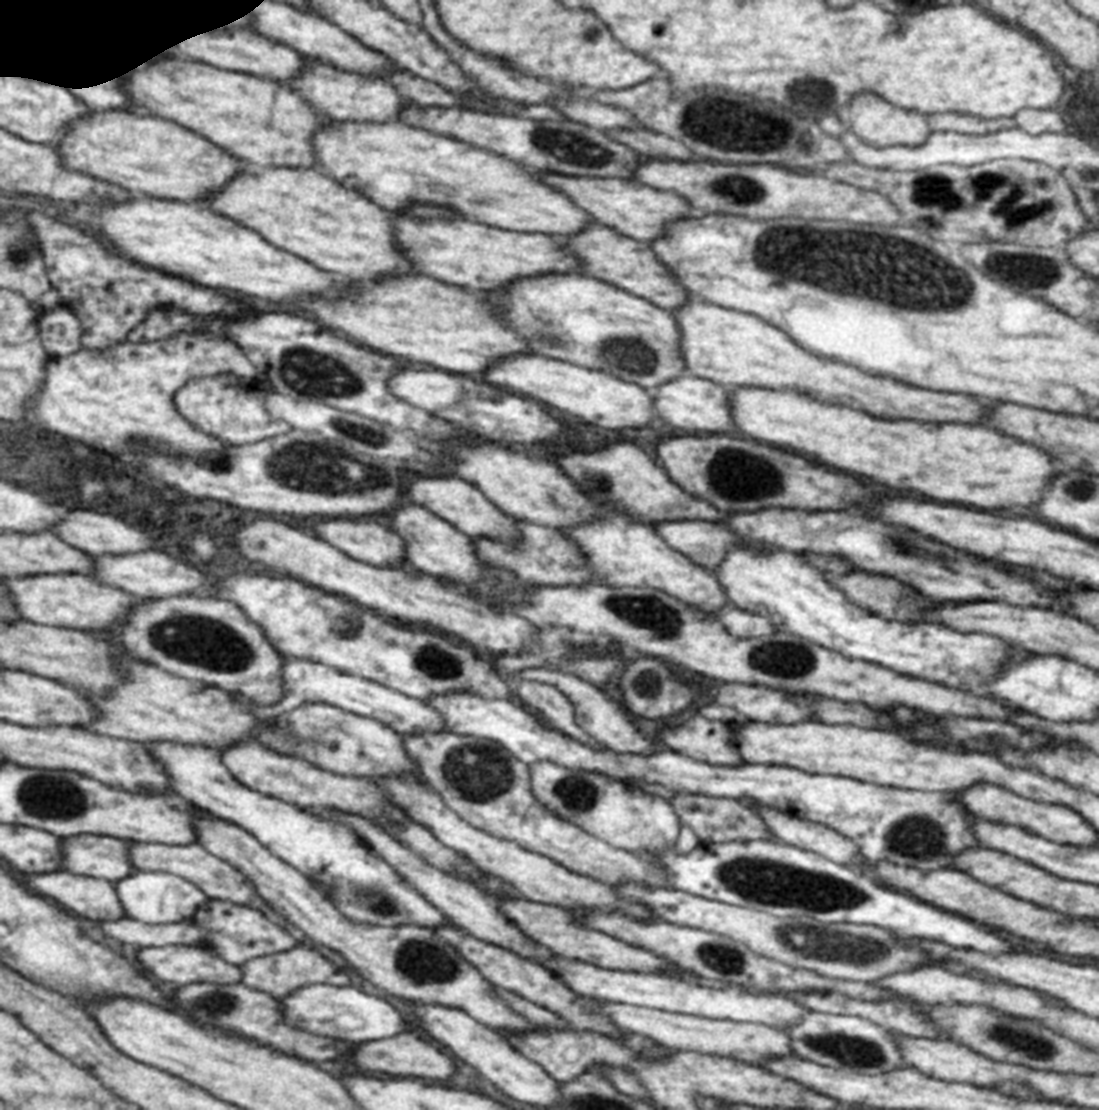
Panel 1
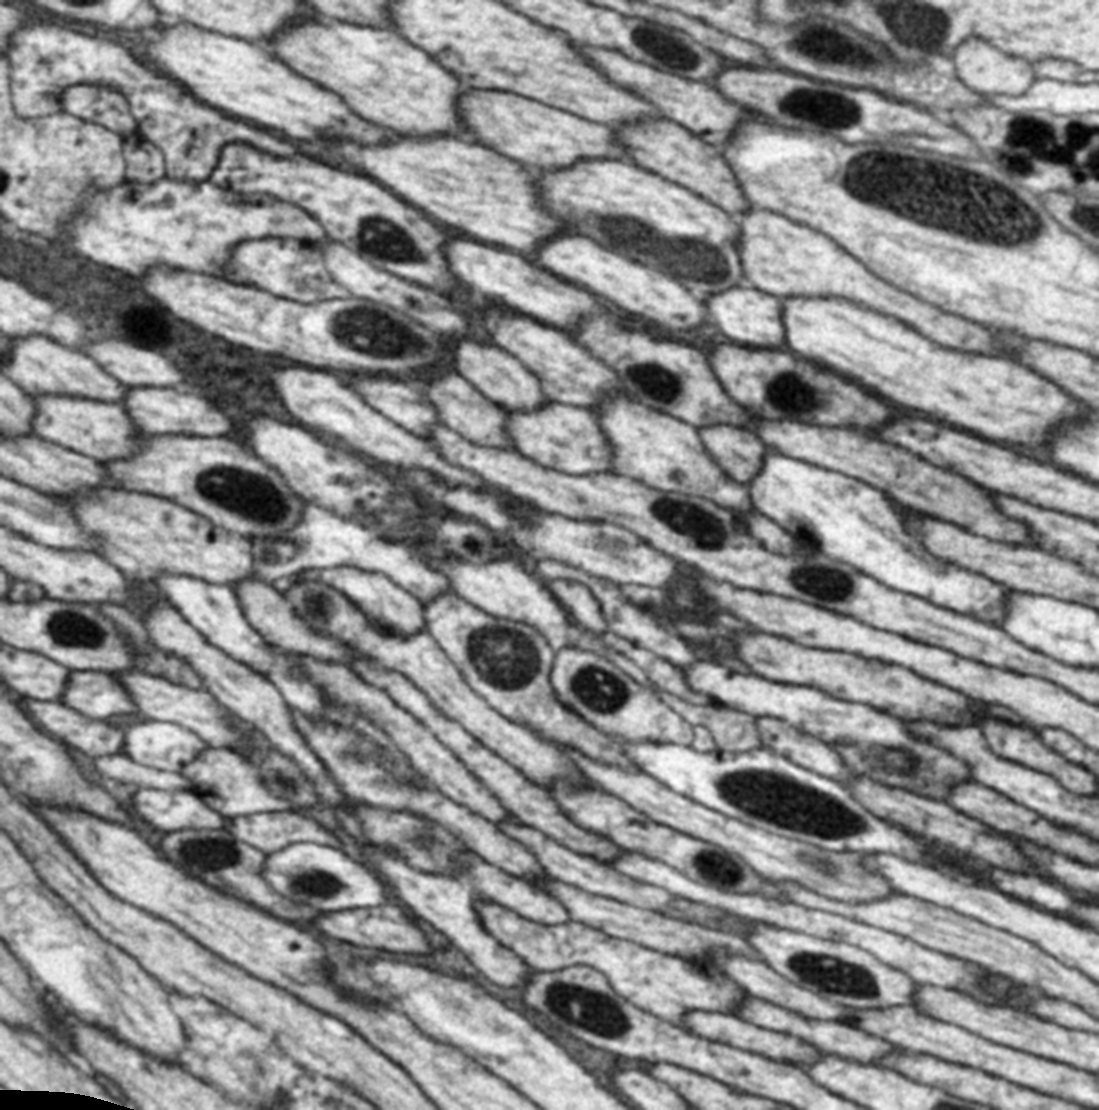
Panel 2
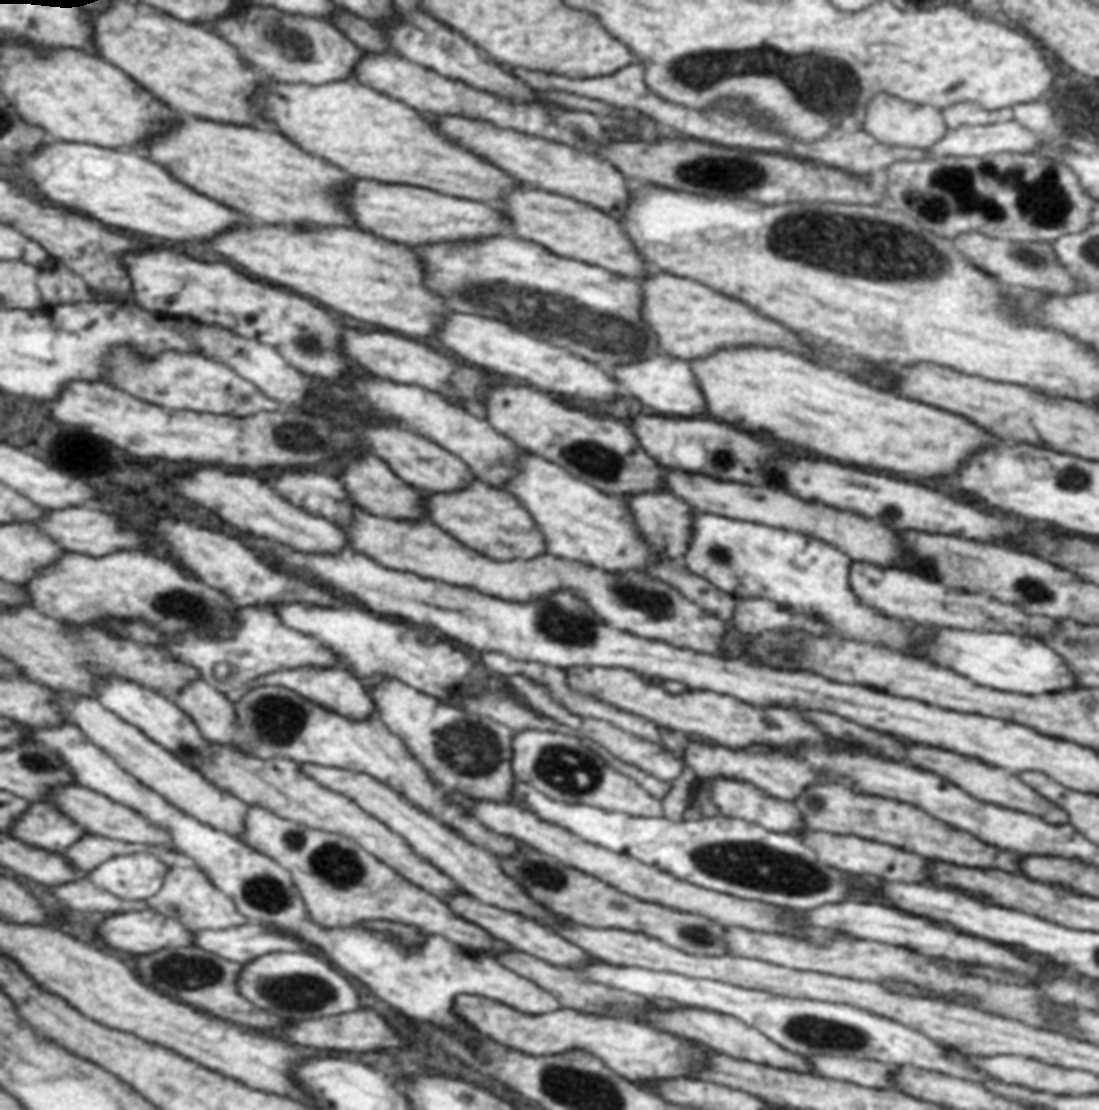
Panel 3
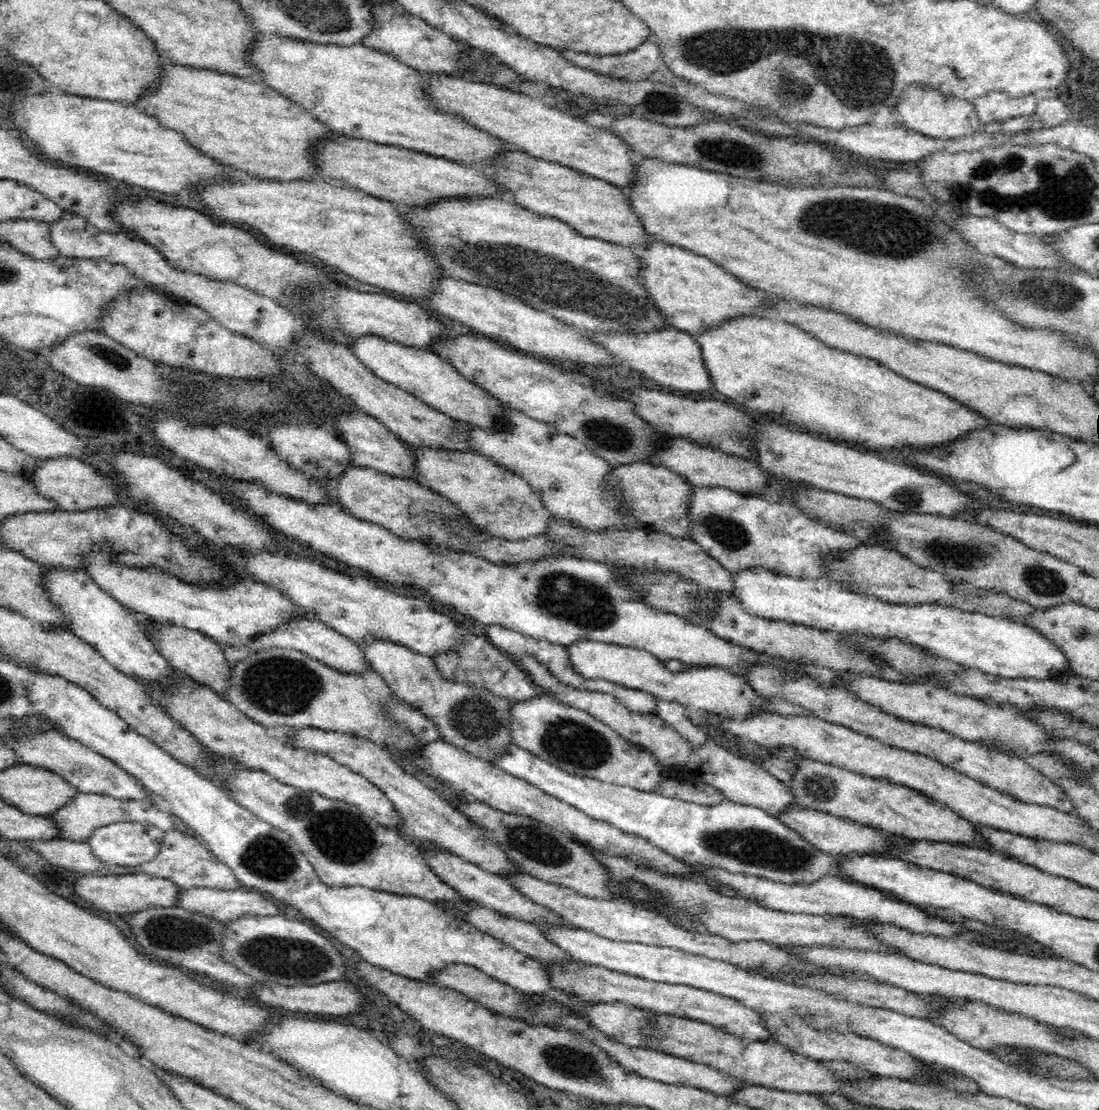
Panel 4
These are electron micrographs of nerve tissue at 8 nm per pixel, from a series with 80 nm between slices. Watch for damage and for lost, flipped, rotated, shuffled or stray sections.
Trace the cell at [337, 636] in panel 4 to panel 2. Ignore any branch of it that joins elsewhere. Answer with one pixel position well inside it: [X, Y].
[388, 608]

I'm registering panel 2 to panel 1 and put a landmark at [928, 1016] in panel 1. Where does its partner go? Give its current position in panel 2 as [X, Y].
[924, 955]

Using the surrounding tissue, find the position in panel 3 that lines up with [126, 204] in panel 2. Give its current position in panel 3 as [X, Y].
[53, 336]

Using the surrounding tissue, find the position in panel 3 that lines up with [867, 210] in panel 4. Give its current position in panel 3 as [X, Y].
[841, 225]

